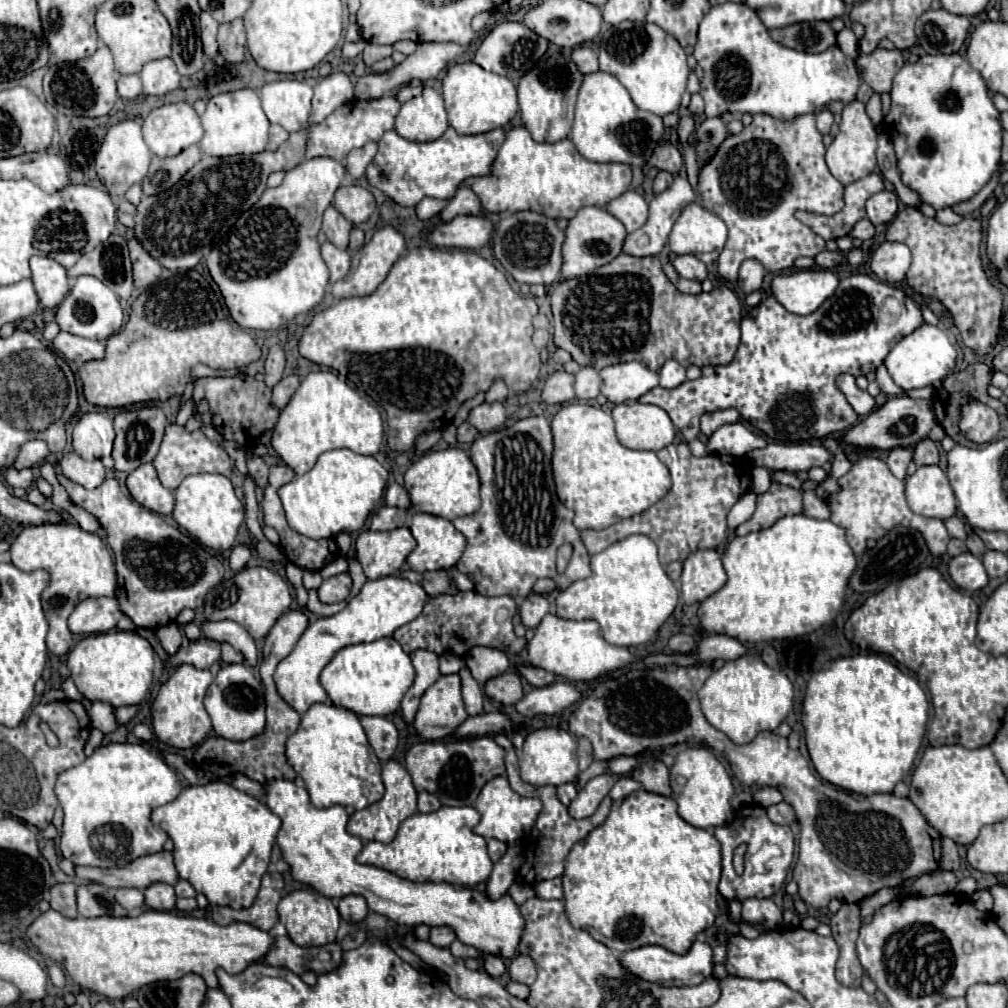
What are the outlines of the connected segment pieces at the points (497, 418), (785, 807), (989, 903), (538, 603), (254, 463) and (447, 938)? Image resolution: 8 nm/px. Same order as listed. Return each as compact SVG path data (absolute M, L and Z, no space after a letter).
M483 402L481 406L473 408L471 414L469 414L469 422L481 432L481 434L487 434L487 432L493 432L497 428L501 428L507 420L507 410L501 402L493 402L493 404L487 404Z
M779 802L779 804L773 804L769 808L765 808L771 822L775 824L791 824L795 820L795 810L787 804L787 802Z
M977 890L973 896L971 896L971 902L973 906L977 906L977 910L981 912L991 912L993 910L993 898L987 890Z
M531 592L519 608L521 624L525 628L537 628L545 614L549 614L549 602L541 594L535 594L535 592Z
M259 456L249 458L249 460L247 460L247 468L249 468L249 474L253 476L255 484L257 484L261 490L265 490L265 488L269 486L269 480L267 480L269 468L267 468L267 464L263 462L263 458L259 458Z
M439 926L439 928L431 928L431 936L429 936L429 942L433 946L441 946L441 948L447 948L453 940L455 940L455 932L447 926Z

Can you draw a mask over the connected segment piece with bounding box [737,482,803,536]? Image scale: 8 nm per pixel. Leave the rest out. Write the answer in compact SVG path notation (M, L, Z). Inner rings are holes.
M771 484L767 492L757 496L755 514L737 528L737 536L773 526L779 518L789 514L803 514L803 494L791 486Z

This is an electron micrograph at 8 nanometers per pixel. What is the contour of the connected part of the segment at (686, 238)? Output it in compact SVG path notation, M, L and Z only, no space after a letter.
M693 202L685 206L681 216L677 218L669 234L669 248L675 254L693 254L707 266L711 266L713 262L717 262L725 240L725 222Z

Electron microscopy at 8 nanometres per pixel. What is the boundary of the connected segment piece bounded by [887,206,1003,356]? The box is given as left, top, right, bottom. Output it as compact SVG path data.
M903 208L895 220L887 226L887 240L903 242L913 254L911 268L907 272L909 286L923 294L941 300L951 312L961 340L977 356L987 356L1001 340L1001 292L991 282L987 270L979 258L979 242L983 236L981 222L965 218L955 226L939 224L935 218L927 218L917 208Z

